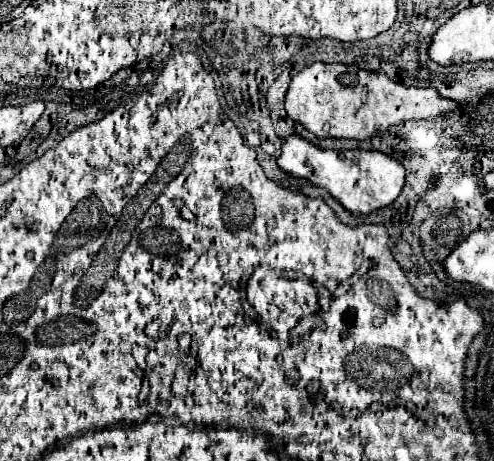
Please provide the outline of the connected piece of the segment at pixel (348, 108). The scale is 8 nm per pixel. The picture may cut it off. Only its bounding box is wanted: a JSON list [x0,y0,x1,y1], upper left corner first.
[286,64,464,140]

